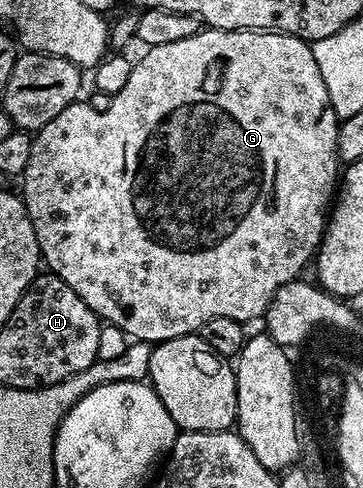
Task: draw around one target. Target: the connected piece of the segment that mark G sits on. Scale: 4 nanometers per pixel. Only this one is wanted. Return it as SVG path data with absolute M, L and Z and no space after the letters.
M204 27L200 32L190 35L186 39L178 39L178 43L154 45L145 53L148 54L140 62L137 60L133 64L130 79L126 79L126 87L122 87L122 91L112 94L112 102L107 111L99 113L94 111L94 107L77 99L70 107L66 107L66 111L54 115L54 119L50 119L50 123L46 123L46 127L35 130L30 147L30 163L26 163L26 171L22 174L22 182L24 181L22 196L26 211L30 215L30 223L34 227L34 235L38 239L40 256L46 269L48 265L47 272L53 277L62 279L62 283L66 283L66 287L70 287L70 291L74 291L74 295L78 295L78 299L82 299L82 303L86 303L86 307L90 307L90 311L94 311L101 322L120 328L132 341L159 343L195 334L206 323L210 323L210 319L234 319L241 323L249 323L248 321L254 320L255 317L256 320L263 318L276 292L286 283L297 280L303 274L300 272L307 265L309 268L310 262L315 258L320 242L324 240L326 218L329 216L330 206L333 204L334 194L338 189L338 174L341 172L342 162L336 151L340 121L330 103L326 83L322 83L318 63L314 63L311 44L303 41L302 38L289 33L270 33L258 29L209 29Z

